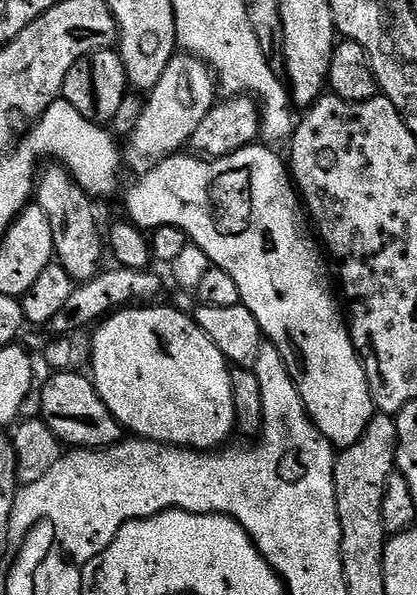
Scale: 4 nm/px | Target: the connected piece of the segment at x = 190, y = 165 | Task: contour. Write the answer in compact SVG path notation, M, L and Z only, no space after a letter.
M251 145L219 159L199 157L194 153L189 153L190 155L179 153L177 155L170 155L166 159L161 159L160 162L155 163L145 173L139 174L142 176L139 177L138 183L132 184L127 189L126 211L130 214L127 216L129 222L133 223L135 227L143 229L153 229L155 227L175 227L176 229L180 229L193 246L195 243L210 258L209 262L213 266L224 269L224 273L228 273L228 277L232 277L232 281L236 281L237 287L240 288L242 306L250 310L252 317L256 317L256 321L260 321L260 329L263 336L269 342L273 343L275 349L286 358L286 368L296 385L296 389L300 393L302 403L310 415L310 420L320 429L322 436L328 442L334 444L335 448L345 449L356 445L356 441L362 436L364 429L376 414L374 402L370 396L370 386L366 380L366 370L362 368L362 360L358 358L358 351L354 347L354 342L350 336L350 328L347 320L344 318L343 308L342 311L338 308L339 296L336 294L336 283L332 278L331 268L330 271L326 268L325 257L327 258L327 256L324 254L319 240L315 238L311 228L308 226L308 215L304 210L303 200L298 194L298 188L294 186L287 160L283 156L281 159L272 148L262 146Z

